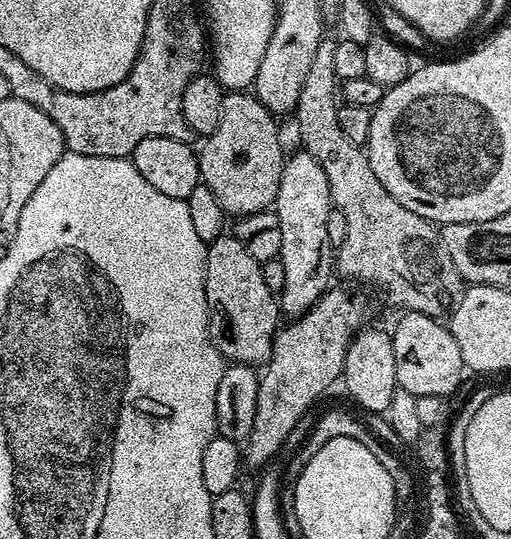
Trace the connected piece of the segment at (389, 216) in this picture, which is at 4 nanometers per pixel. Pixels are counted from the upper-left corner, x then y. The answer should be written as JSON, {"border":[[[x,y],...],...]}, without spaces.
{"border":[[[329,37],[322,38],[319,49],[315,53],[315,61],[311,65],[307,77],[303,81],[303,90],[299,92],[299,101],[295,112],[297,127],[301,130],[300,146],[323,165],[323,173],[327,173],[327,185],[331,189],[331,197],[336,210],[343,213],[347,221],[347,237],[335,251],[335,271],[345,279],[354,279],[357,283],[370,283],[378,287],[402,312],[418,311],[424,315],[445,317],[452,312],[465,293],[467,286],[459,269],[455,269],[455,261],[451,261],[451,253],[443,249],[438,228],[428,219],[419,217],[419,213],[411,213],[411,209],[403,209],[387,189],[375,177],[375,169],[371,169],[369,156],[358,144],[351,141],[339,129],[339,80],[335,69],[335,42]]]}

